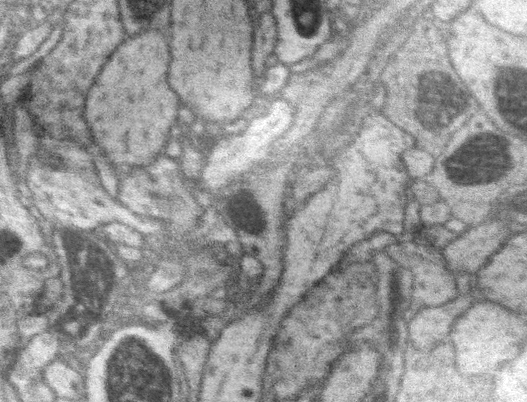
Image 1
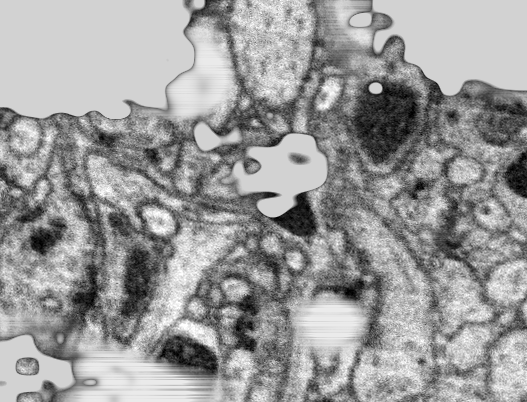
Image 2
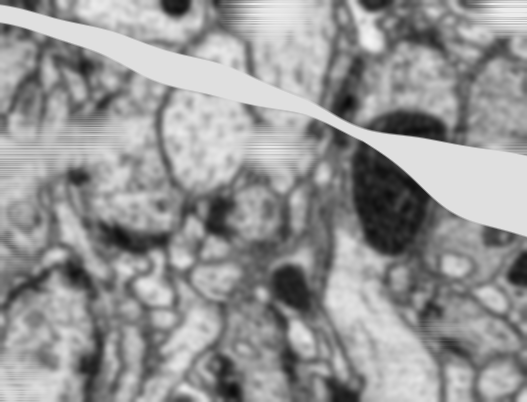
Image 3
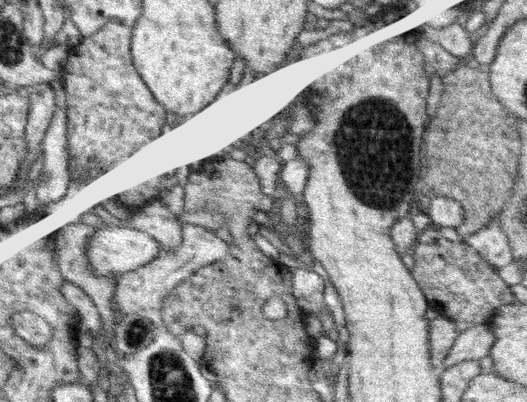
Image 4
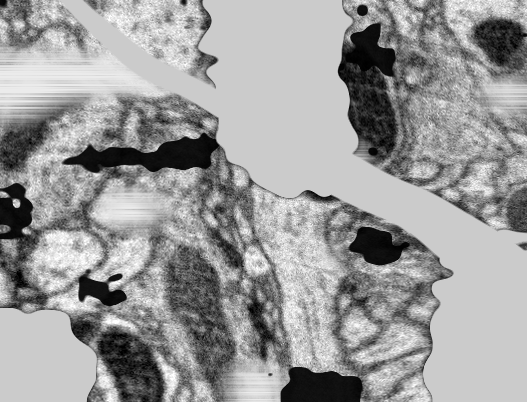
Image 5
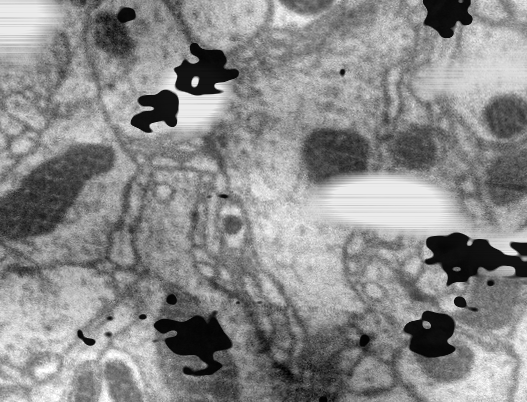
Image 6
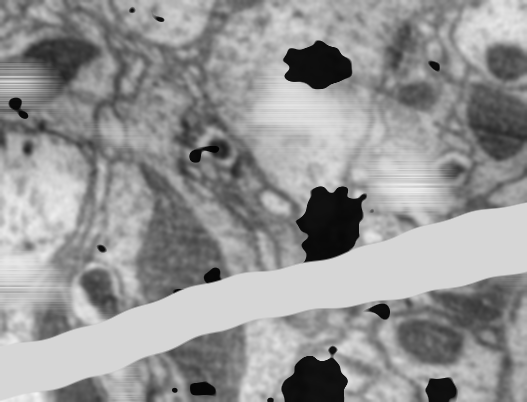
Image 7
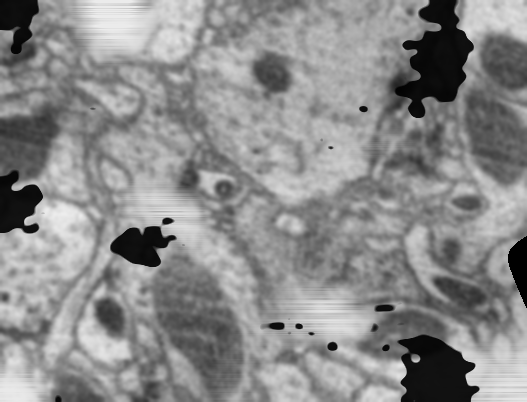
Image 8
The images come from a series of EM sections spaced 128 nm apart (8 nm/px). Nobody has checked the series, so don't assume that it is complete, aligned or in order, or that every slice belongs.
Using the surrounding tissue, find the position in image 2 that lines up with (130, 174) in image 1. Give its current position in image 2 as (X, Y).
(190, 164)

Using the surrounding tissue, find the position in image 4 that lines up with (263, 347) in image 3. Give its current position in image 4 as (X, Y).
(258, 304)

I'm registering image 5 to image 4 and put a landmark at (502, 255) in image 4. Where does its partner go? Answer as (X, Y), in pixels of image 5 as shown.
(481, 196)

